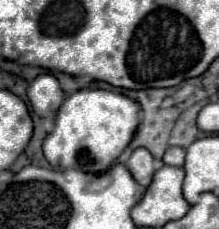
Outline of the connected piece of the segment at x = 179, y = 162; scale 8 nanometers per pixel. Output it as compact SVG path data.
M169 147L163 155L163 163L165 165L175 165L175 167L183 167L185 163L185 149L183 147Z

